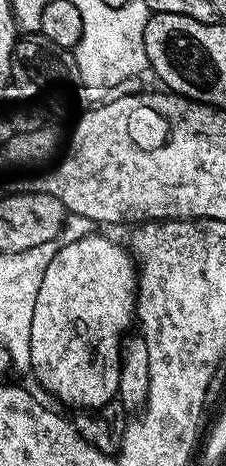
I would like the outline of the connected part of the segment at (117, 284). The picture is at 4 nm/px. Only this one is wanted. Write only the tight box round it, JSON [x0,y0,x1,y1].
[31,236,138,410]

